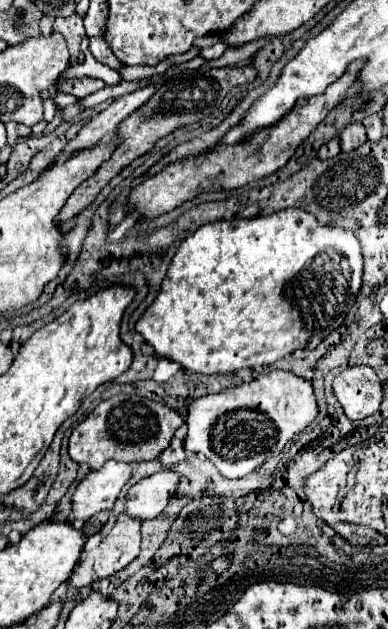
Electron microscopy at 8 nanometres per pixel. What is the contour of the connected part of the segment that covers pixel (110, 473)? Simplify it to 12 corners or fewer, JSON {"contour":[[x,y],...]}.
{"contour":[[107,461],[75,489],[73,519],[113,509],[133,463]]}

